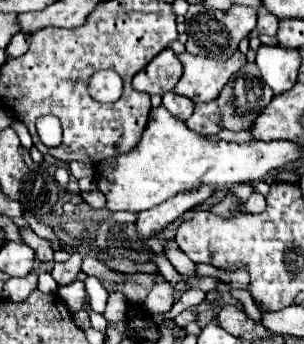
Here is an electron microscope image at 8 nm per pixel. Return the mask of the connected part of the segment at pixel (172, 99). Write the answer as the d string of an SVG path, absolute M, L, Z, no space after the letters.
M166 92L166 94L162 96L162 104L164 104L164 108L166 108L170 114L174 114L174 116L180 118L180 120L188 120L190 114L194 112L194 102L192 102L190 98L178 96L178 94L174 94L174 92Z

